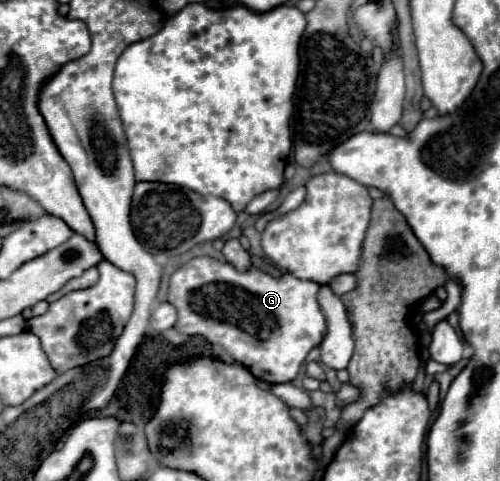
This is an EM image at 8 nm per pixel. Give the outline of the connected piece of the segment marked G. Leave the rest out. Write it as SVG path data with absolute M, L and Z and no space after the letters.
M192 258L170 278L168 302L180 306L176 330L186 336L204 336L222 346L236 362L268 384L292 382L306 358L326 334L324 314L316 302L320 284L284 274L280 280L250 268L238 272L216 258Z

